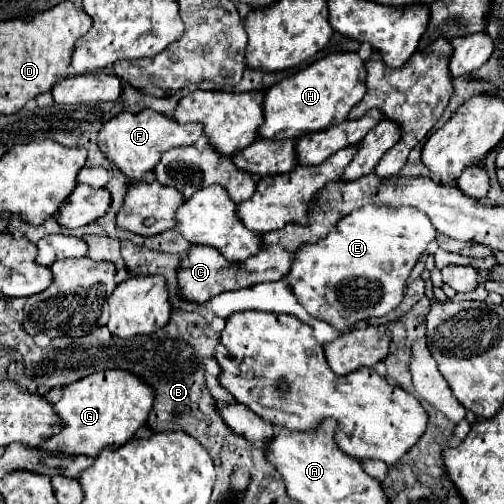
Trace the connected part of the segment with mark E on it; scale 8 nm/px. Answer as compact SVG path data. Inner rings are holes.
M366 205L350 215L342 217L334 231L320 239L318 243L302 245L294 253L292 269L288 273L288 285L298 299L298 303L314 317L326 321L336 331L346 331L350 325L358 321L366 321L372 317L384 317L392 309L396 309L404 297L404 287L410 271L414 269L420 255L426 251L428 243L436 239L436 229L432 227L426 213L414 207L376 207Z

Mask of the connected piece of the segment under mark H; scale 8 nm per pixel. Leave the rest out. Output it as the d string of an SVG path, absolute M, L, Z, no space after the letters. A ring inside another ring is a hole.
M332 53L296 71L270 87L264 95L264 123L258 127L262 139L298 139L342 123L350 109L364 97L366 69L358 53Z

